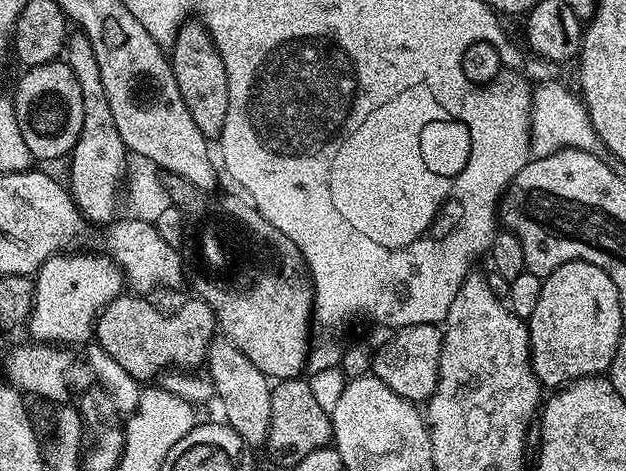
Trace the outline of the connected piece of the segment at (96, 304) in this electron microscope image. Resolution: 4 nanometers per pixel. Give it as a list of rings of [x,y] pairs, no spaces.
[[[73,250],[52,256],[35,273],[33,303],[27,321],[34,341],[52,342],[58,346],[81,346],[92,341],[99,313],[115,297],[122,295],[127,281],[121,267],[108,254],[85,251]]]

